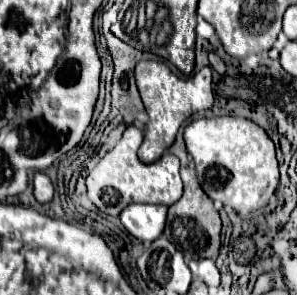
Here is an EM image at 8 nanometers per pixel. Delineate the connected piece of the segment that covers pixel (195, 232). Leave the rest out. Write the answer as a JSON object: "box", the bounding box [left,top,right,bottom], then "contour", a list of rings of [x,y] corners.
{"box":[163,166,221,262],"contour":[[[193,166],[181,168],[181,180],[183,180],[183,196],[179,202],[169,206],[167,226],[163,230],[163,236],[175,244],[175,248],[185,256],[187,262],[193,258],[217,258],[221,246],[219,212],[213,208],[211,198],[201,190]]]}

